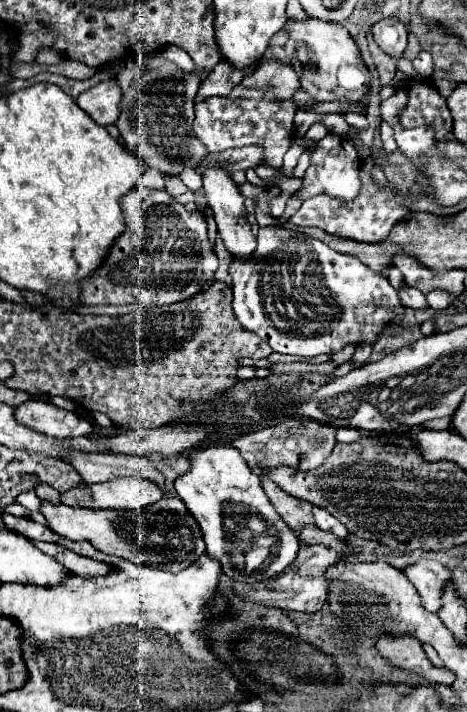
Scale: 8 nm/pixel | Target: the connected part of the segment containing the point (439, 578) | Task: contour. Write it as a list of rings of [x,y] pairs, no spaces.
[[[420,559],[418,563],[408,565],[404,569],[404,575],[420,593],[424,607],[428,611],[436,613],[440,609],[440,593],[442,593],[444,581],[448,581],[448,577],[450,577],[450,571],[444,565],[440,565],[438,561]]]

